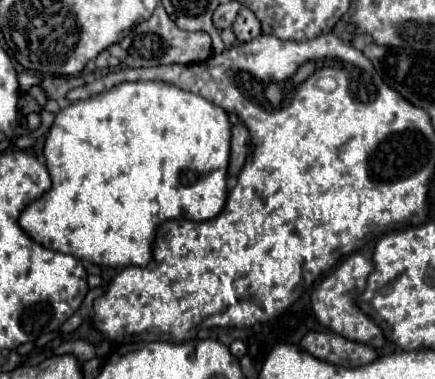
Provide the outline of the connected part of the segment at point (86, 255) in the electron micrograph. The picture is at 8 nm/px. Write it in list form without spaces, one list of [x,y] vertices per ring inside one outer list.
[[[121,82],[87,100],[71,102],[55,116],[47,136],[45,164],[53,186],[23,210],[19,226],[37,244],[73,254],[79,260],[111,268],[147,266],[153,258],[151,246],[159,224],[179,218],[181,212],[197,216],[197,222],[211,220],[223,210],[227,198],[229,140],[231,124],[221,106],[165,82]]]

